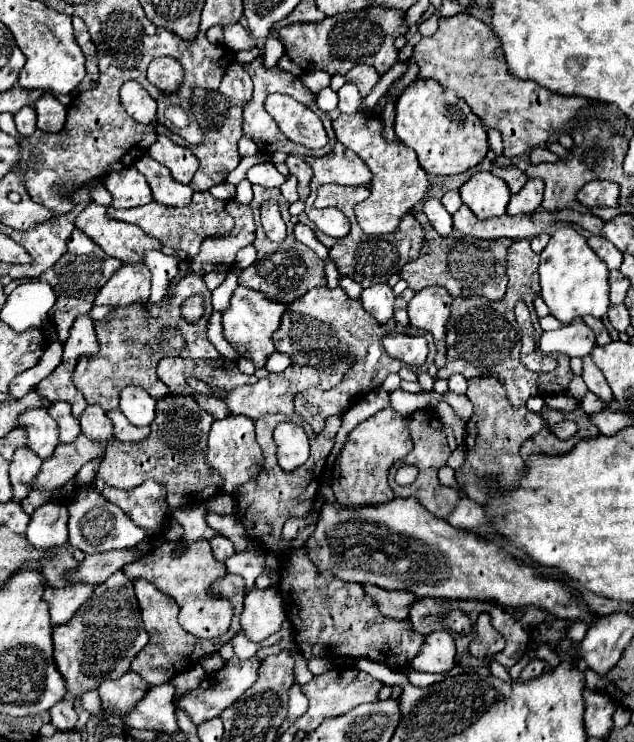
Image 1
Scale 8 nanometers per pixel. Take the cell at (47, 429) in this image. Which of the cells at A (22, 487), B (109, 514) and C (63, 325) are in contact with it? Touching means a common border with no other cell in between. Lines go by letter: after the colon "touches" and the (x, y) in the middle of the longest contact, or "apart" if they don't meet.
A: touches (34, 451)
B: apart
C: apart

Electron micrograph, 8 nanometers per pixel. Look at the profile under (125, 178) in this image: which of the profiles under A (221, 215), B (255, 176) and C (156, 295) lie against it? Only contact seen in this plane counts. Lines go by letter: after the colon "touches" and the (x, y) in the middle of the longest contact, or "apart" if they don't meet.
A: touches (130, 207)
B: apart
C: apart

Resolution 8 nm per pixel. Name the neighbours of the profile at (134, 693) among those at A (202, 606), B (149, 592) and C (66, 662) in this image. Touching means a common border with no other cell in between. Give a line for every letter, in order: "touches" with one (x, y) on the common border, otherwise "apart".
A: apart
B: touches (140, 677)
C: touches (117, 678)

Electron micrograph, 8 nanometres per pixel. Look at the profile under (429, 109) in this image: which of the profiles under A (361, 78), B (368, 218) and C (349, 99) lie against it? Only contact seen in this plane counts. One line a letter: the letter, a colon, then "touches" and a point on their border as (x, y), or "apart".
A: apart
B: touches (415, 155)
C: apart

